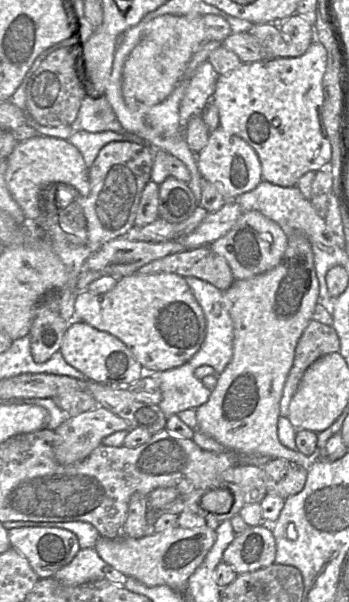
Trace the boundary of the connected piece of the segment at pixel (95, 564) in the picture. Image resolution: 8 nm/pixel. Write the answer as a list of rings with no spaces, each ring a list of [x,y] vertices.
[[[94,548],[80,549],[74,559],[53,577],[63,585],[79,585],[104,579],[106,565]]]

